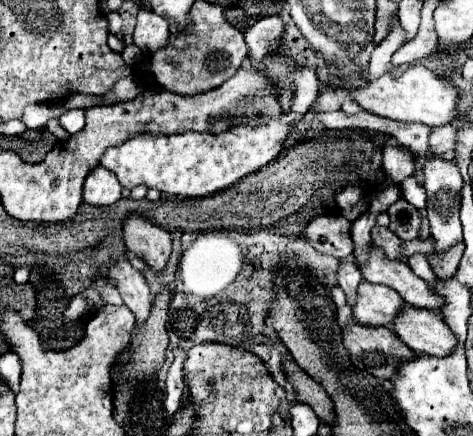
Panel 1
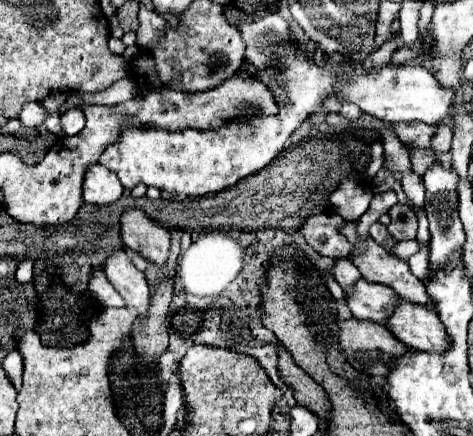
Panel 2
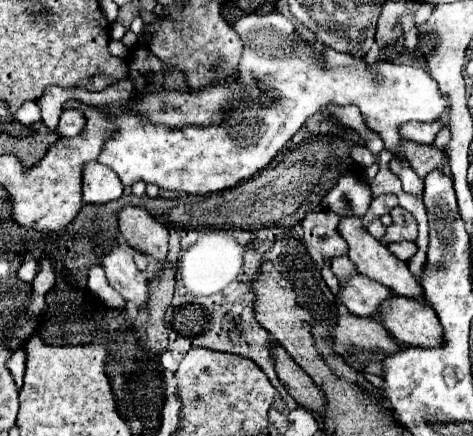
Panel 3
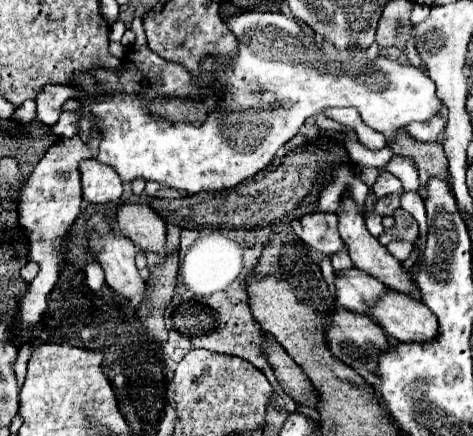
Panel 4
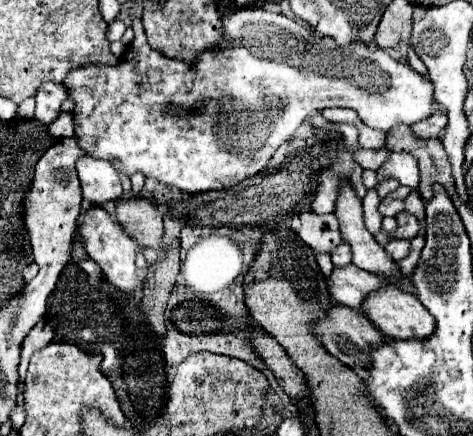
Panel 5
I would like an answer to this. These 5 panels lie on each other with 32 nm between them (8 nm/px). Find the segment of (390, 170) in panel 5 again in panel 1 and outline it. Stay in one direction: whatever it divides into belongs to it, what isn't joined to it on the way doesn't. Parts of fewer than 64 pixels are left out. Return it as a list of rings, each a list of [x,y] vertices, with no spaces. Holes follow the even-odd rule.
[[[408,176],[404,182],[402,182],[402,194],[404,198],[414,204],[418,210],[424,210],[426,208],[426,192],[424,188],[414,180],[414,176]]]

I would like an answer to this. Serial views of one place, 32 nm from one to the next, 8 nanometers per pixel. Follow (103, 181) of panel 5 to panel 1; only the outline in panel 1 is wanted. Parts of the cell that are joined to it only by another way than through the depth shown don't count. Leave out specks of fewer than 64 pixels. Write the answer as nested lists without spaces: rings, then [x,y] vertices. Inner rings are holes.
[[[96,166],[84,184],[84,202],[92,204],[92,206],[110,206],[120,198],[122,186],[116,180],[116,176],[112,176],[112,172],[108,172],[102,166]]]

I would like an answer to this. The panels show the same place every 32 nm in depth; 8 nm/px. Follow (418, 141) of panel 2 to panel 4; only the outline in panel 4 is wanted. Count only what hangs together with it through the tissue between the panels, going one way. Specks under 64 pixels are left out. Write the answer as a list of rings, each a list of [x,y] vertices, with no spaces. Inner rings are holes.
[[[436,116],[428,122],[412,122],[412,124],[404,126],[404,132],[408,132],[414,140],[434,142],[444,128],[446,128],[446,120],[442,116]]]

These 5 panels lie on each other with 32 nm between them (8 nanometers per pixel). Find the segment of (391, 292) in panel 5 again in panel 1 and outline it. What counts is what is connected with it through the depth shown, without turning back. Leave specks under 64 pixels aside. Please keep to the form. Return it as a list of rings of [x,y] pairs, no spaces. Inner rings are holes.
[[[406,304],[394,320],[392,330],[418,356],[428,354],[444,358],[456,350],[456,336],[452,336],[450,328],[444,324],[444,318],[434,310]]]

